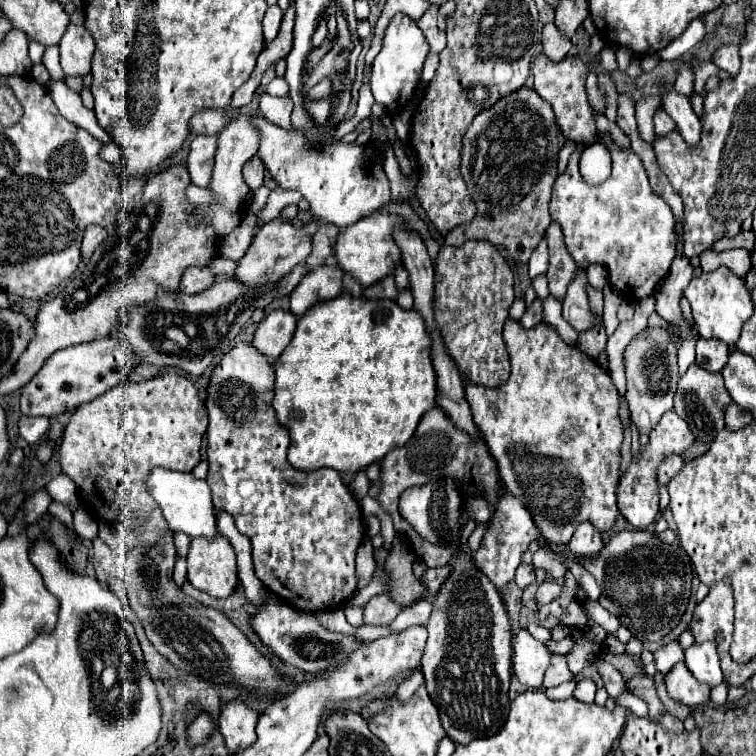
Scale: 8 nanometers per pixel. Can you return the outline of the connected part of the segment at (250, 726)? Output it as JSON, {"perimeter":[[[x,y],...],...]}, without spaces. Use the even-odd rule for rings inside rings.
{"perimeter":[[[242,702],[226,704],[218,722],[228,754],[236,754],[236,750],[246,750],[248,746],[252,746],[252,742],[256,742],[258,712],[244,706]]]}

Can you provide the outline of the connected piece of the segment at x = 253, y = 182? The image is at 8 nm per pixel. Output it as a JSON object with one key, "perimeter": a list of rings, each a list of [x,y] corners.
{"perimeter":[[[254,156],[246,166],[244,166],[244,180],[250,186],[250,190],[258,190],[264,184],[264,164],[258,156]]]}

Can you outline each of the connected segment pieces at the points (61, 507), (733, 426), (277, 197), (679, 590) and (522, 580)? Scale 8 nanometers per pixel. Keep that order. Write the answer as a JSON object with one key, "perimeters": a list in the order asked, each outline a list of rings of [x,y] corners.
{"perimeters":[[[[52,502],[50,504],[50,514],[58,520],[62,520],[64,524],[68,524],[72,528],[72,510],[66,506],[66,504],[60,504],[60,502]]],[[[730,404],[726,410],[726,430],[742,430],[752,422],[752,414],[738,408],[736,404]]],[[[276,188],[276,190],[270,192],[270,198],[268,198],[268,202],[266,202],[266,208],[258,214],[258,218],[264,220],[264,222],[266,222],[268,218],[272,220],[272,218],[276,218],[276,216],[280,214],[282,208],[293,204],[297,205],[300,200],[302,200],[302,196],[300,196],[298,191]]],[[[624,530],[610,538],[604,546],[600,556],[592,562],[580,562],[594,578],[602,590],[600,604],[626,626],[634,638],[654,644],[660,642],[666,634],[670,634],[682,620],[690,594],[692,594],[692,564],[688,554],[678,544],[664,544],[656,534],[650,530]]],[[[520,564],[518,570],[516,570],[516,576],[514,576],[514,582],[518,584],[518,588],[526,588],[528,584],[532,584],[536,580],[536,574],[534,574],[534,568],[530,564]]]]}

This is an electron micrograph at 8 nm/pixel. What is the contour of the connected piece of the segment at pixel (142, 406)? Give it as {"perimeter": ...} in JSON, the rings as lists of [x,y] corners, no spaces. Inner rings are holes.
{"perimeter":[[[164,372],[162,376],[140,384],[124,382],[108,390],[100,398],[82,404],[74,412],[64,432],[64,440],[58,450],[58,460],[62,464],[62,472],[76,482],[84,504],[92,508],[97,523],[98,520],[106,520],[108,524],[112,524],[112,528],[116,530],[116,540],[118,537],[124,540],[127,548],[135,548],[138,544],[156,544],[158,538],[168,530],[168,526],[162,518],[160,508],[148,496],[144,478],[156,466],[178,472],[190,472],[200,462],[200,442],[202,434],[206,432],[206,426],[208,414],[196,386],[186,376],[180,376],[176,372]],[[134,530],[138,534],[136,538],[132,536]]]}

